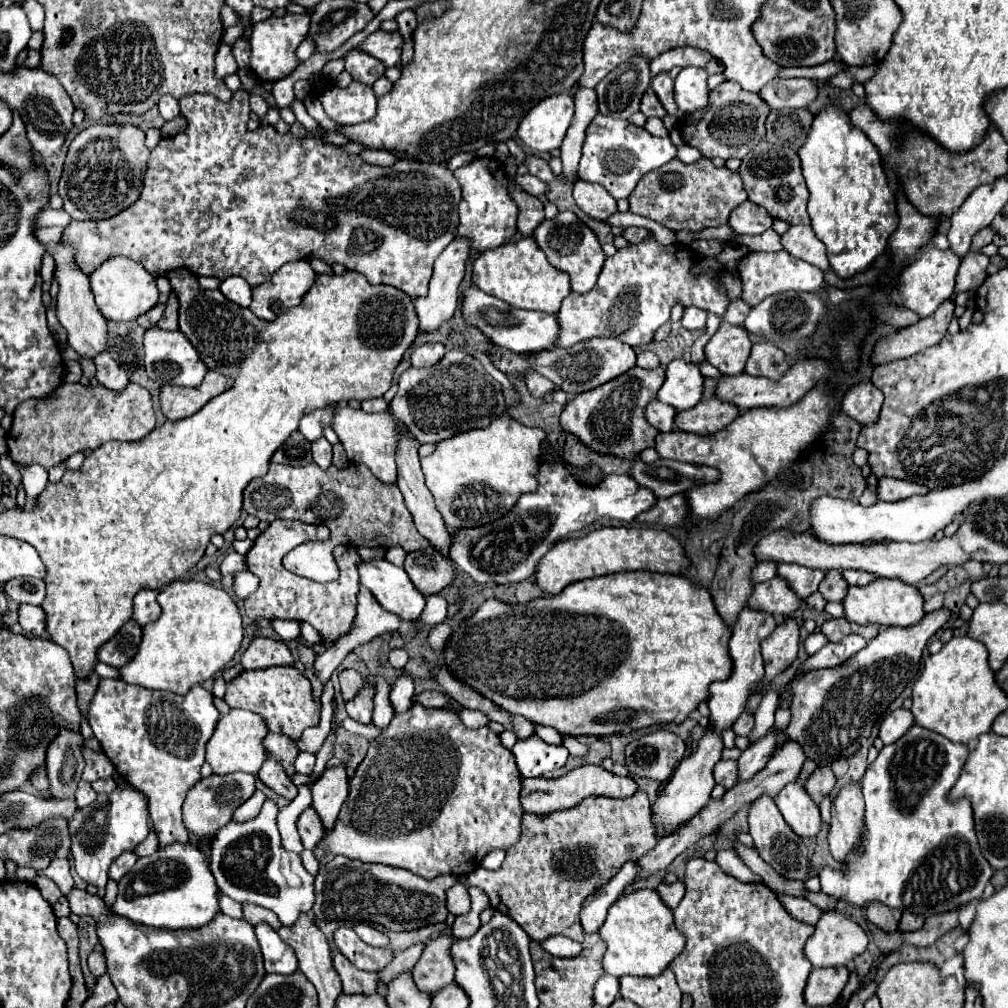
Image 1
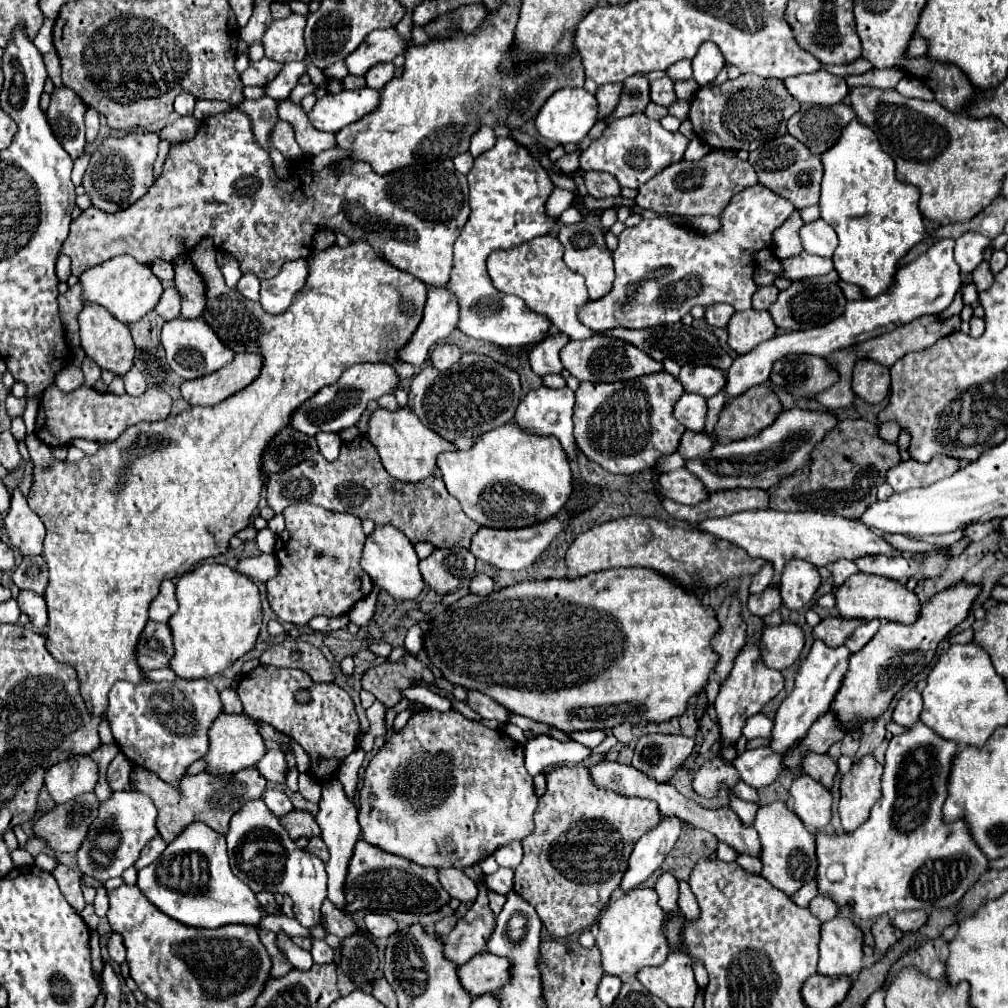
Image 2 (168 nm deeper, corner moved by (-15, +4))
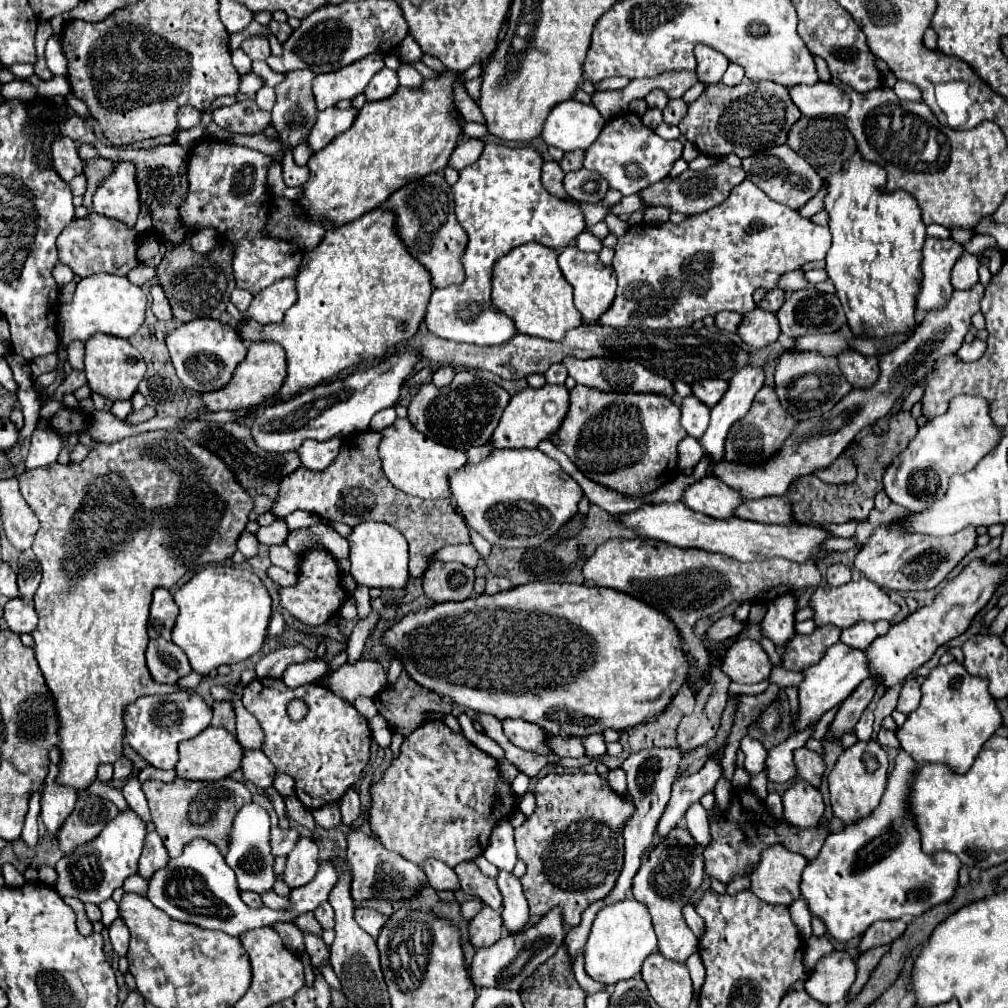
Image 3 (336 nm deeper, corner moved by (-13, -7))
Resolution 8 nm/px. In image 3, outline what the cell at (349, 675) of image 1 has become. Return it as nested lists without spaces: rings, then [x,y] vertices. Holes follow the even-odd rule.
[[[406,672],[400,674],[394,686],[378,694],[376,706],[380,716],[384,716],[386,722],[404,738],[426,722],[428,712],[452,712],[450,702],[446,702],[436,692],[418,686]]]

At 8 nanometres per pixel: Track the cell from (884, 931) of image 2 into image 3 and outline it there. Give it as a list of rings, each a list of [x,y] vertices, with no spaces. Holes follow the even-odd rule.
[[[880,946],[880,948],[866,950],[866,952],[862,952],[862,954],[856,958],[856,968],[858,968],[858,970],[856,970],[856,980],[854,980],[854,986],[850,988],[850,996],[848,996],[848,1000],[852,1000],[852,998],[864,988],[864,984],[868,982],[872,970],[878,966],[880,958],[882,958],[888,950],[890,950],[888,946]]]

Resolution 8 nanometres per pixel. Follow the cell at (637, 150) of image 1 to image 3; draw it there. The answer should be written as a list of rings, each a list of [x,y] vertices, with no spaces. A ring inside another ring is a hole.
[[[626,112],[610,120],[598,142],[584,150],[584,168],[598,172],[610,188],[620,190],[624,196],[642,192],[648,184],[654,184],[668,176],[672,164],[682,156],[682,144],[678,140],[662,140],[654,130],[646,128],[638,114]]]

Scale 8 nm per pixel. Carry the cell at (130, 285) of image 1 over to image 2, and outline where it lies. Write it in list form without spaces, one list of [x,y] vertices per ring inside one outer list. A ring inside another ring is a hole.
[[[118,255],[114,259],[108,259],[100,265],[96,265],[92,271],[86,271],[80,275],[82,285],[82,299],[86,303],[98,303],[104,309],[108,309],[116,319],[122,323],[134,323],[140,321],[148,311],[156,307],[160,301],[160,295],[164,293],[164,287],[160,279],[152,273],[150,265],[138,263],[136,259],[128,255]]]

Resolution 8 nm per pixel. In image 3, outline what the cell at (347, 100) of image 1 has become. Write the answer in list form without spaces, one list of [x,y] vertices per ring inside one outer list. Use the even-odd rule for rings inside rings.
[[[326,108],[324,112],[318,114],[318,120],[316,120],[316,126],[314,130],[310,132],[308,136],[308,148],[312,152],[318,152],[322,150],[336,134],[348,130],[356,118],[358,110],[356,108],[350,108],[350,110],[340,110],[340,108]]]

